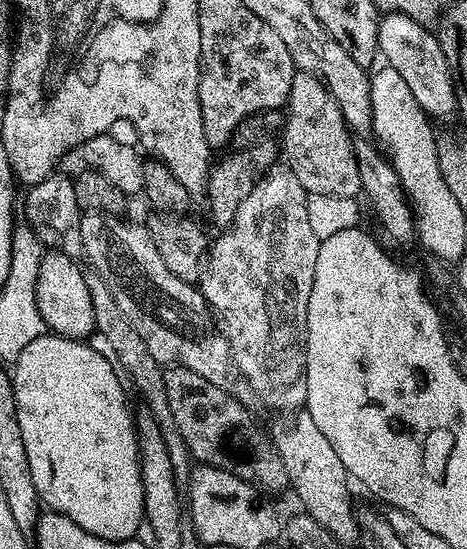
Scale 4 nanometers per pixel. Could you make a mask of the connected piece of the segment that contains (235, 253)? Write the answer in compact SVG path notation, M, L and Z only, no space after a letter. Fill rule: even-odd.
M275 162L269 167L266 175L254 186L252 193L236 209L236 217L225 228L226 231L218 240L211 242L208 247L208 254L204 259L204 270L200 276L200 290L206 298L206 304L210 306L211 312L220 324L221 330L230 342L230 355L234 358L234 366L237 374L242 374L244 382L250 386L250 391L266 407L271 407L274 411L297 412L305 408L306 394L308 393L308 381L306 380L306 318L308 317L308 297L312 297L312 281L314 280L314 270L316 269L316 253L320 242L318 234L312 229L308 221L308 205L306 200L308 193L300 181L296 181L296 173L287 167L285 162Z

